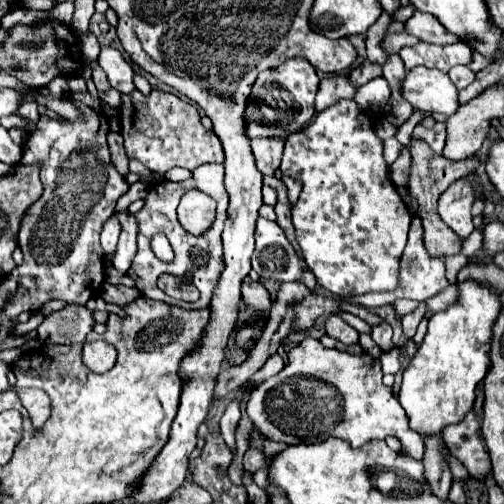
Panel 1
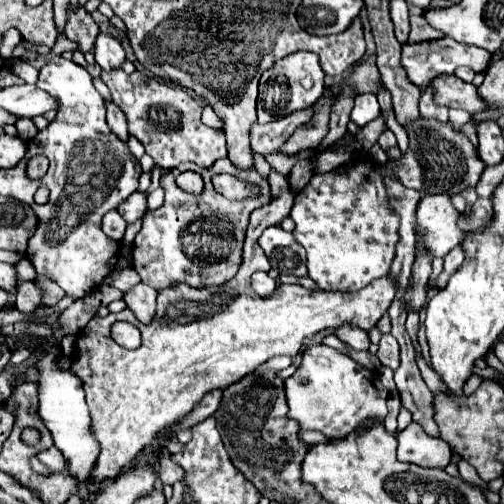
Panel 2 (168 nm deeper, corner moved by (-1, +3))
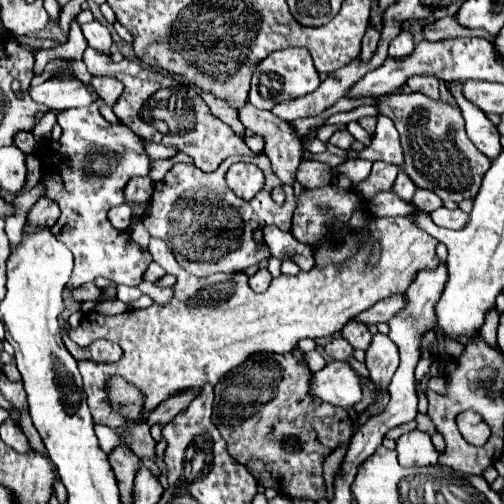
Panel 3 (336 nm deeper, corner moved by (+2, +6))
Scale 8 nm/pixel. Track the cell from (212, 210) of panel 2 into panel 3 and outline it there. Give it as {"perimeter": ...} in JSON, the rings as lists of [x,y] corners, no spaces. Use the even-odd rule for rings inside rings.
{"perimeter":[[[258,154],[254,158],[230,156],[218,166],[218,170],[204,174],[196,166],[174,164],[174,168],[164,176],[164,180],[156,182],[154,194],[144,212],[144,224],[150,236],[166,240],[172,230],[172,214],[174,214],[174,256],[178,264],[194,276],[210,276],[218,272],[234,274],[270,258],[268,246],[258,246],[254,242],[254,232],[262,230],[268,224],[290,230],[294,208],[296,208],[294,190],[290,184],[282,184],[280,178],[272,172],[268,156],[264,154]],[[234,162],[252,162],[266,176],[266,186],[252,200],[238,198],[226,184],[224,178],[226,170]],[[274,186],[284,188],[286,192],[284,204],[276,204],[270,198],[270,188]]]}

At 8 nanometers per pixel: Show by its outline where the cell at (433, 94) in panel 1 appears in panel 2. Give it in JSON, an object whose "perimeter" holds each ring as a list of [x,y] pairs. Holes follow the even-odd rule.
{"perimeter":[[[439,75],[429,83],[433,91],[435,105],[445,105],[449,109],[465,109],[471,115],[485,109],[473,83],[465,83],[455,75]]]}

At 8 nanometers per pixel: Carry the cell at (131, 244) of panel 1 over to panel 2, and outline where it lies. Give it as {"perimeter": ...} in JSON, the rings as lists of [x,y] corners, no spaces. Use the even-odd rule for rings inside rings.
{"perimeter":[[[135,191],[133,195],[129,195],[129,197],[117,207],[117,211],[119,211],[121,217],[131,225],[131,223],[139,221],[139,219],[145,215],[145,211],[147,211],[147,197],[145,197],[143,193]]]}

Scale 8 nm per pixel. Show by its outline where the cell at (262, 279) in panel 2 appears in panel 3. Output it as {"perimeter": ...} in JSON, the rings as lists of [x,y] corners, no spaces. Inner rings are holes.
{"perimeter":[[[260,268],[254,276],[250,276],[250,288],[252,288],[254,292],[264,292],[264,290],[268,290],[270,282],[272,282],[272,276],[270,276],[270,272],[268,272],[266,268]]]}

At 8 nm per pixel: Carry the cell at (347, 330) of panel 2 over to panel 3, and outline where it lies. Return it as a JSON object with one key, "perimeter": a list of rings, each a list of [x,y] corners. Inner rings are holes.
{"perimeter":[[[348,322],[344,328],[342,328],[342,336],[346,340],[350,340],[350,344],[354,348],[360,348],[360,350],[366,350],[370,346],[370,340],[372,340],[372,334],[368,330],[368,326],[364,324],[358,324],[358,322]]]}

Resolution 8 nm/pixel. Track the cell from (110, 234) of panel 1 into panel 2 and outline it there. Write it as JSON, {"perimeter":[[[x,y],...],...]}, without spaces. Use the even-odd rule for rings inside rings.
{"perimeter":[[[109,211],[105,217],[103,217],[103,231],[107,237],[111,237],[113,241],[121,241],[123,239],[123,233],[125,233],[125,223],[123,223],[123,217],[117,213],[117,211]]]}

